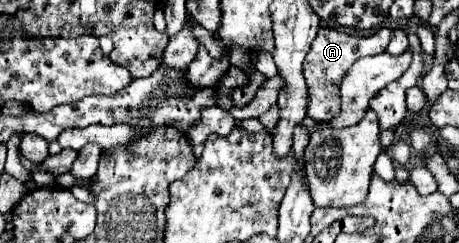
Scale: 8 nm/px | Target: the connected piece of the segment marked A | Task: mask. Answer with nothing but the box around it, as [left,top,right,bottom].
[304,27,392,119]

